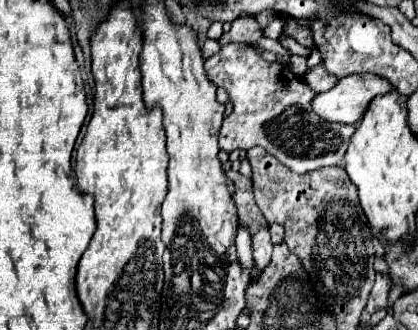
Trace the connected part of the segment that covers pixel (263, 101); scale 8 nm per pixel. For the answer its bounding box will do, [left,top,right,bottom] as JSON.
[205,43,355,173]

